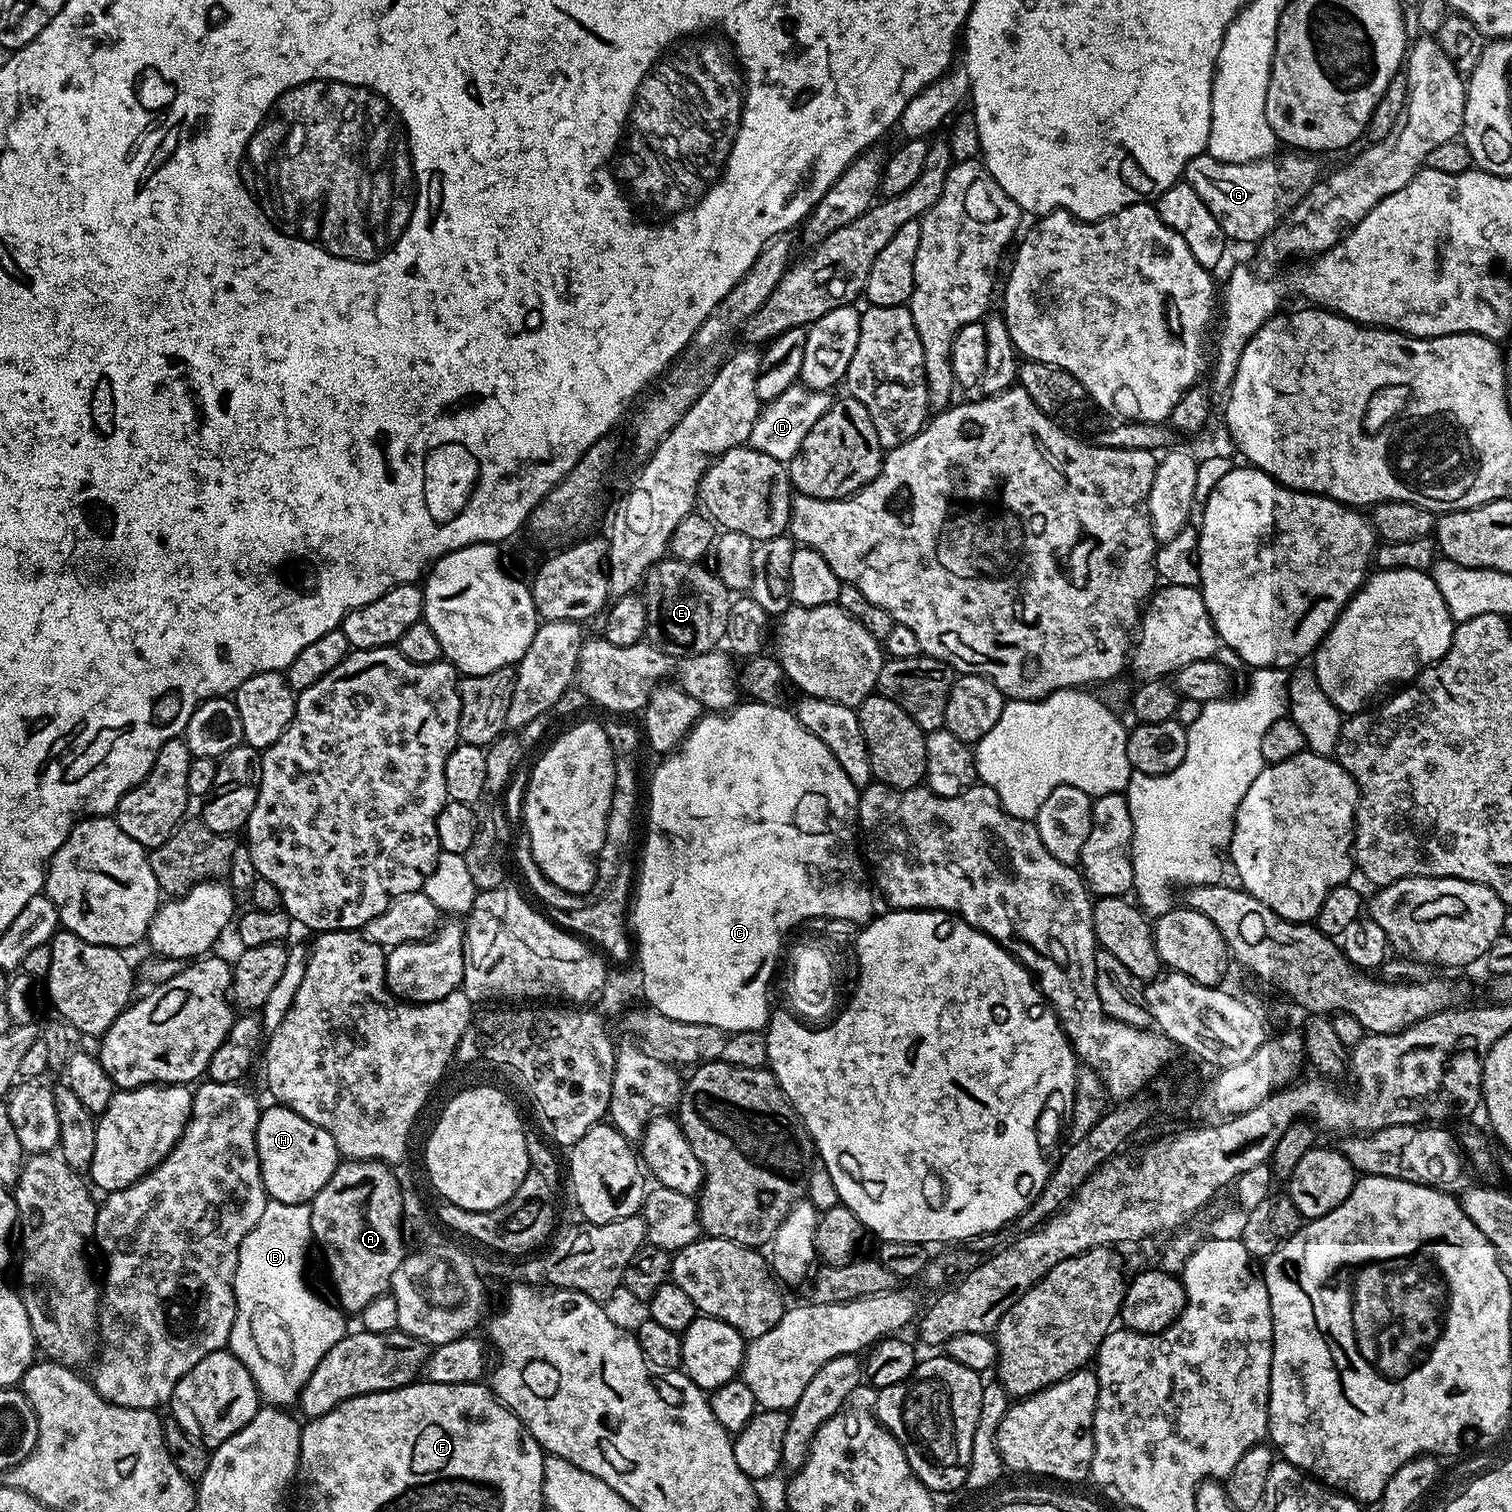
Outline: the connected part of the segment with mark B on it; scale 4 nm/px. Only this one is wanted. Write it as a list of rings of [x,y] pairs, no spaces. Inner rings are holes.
[[[269,1200],[266,1210],[262,1210],[262,1218],[258,1218],[258,1226],[254,1226],[254,1230],[242,1238],[232,1283],[236,1317],[230,1330],[227,1351],[234,1353],[238,1362],[250,1370],[250,1378],[254,1378],[261,1401],[265,1405],[283,1409],[299,1401],[306,1382],[310,1382],[310,1374],[314,1374],[314,1366],[318,1366],[318,1362],[322,1362],[322,1358],[326,1358],[326,1354],[330,1354],[332,1347],[346,1334],[345,1315],[331,1303],[328,1305],[322,1297],[315,1296],[311,1286],[304,1281],[304,1259],[308,1256],[308,1244],[310,1248],[313,1243],[311,1213],[308,1204]]]

